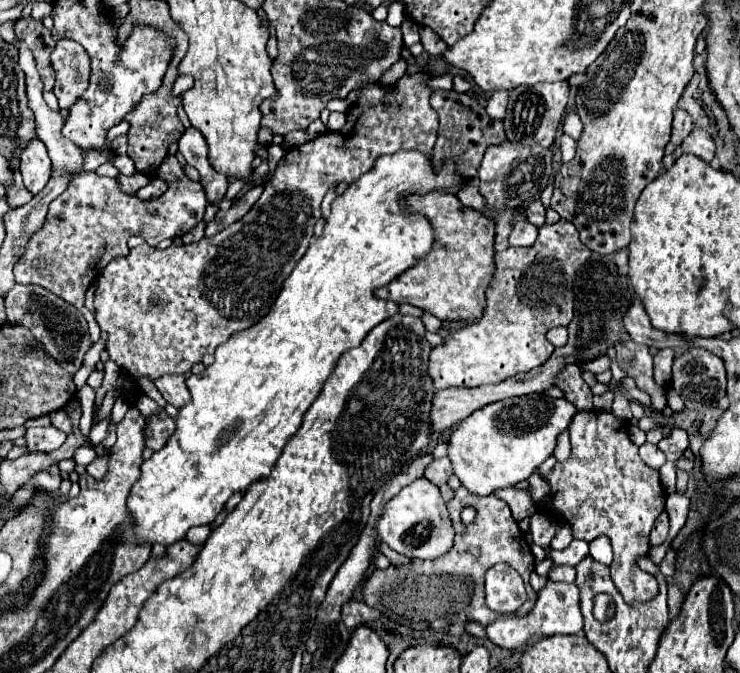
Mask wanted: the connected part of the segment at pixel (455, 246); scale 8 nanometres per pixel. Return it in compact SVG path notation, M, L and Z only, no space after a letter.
M433 191L427 195L413 195L405 201L405 205L411 211L423 213L431 223L437 227L435 235L435 249L429 253L427 259L423 259L421 267L413 267L407 273L401 273L391 285L377 289L375 295L381 299L391 299L395 303L411 303L415 307L421 307L423 311L439 317L441 321L479 321L483 317L487 297L485 291L491 287L493 273L495 273L495 221L485 217L483 213L465 207L455 193L449 191Z

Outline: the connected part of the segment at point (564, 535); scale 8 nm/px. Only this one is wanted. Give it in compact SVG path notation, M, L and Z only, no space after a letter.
M561 523L560 528L557 528L556 534L551 541L552 549L561 551L570 544L572 532L567 525L567 523Z

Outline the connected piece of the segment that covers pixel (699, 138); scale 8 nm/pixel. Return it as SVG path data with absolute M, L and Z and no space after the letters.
M695 127L689 133L689 137L685 137L685 141L679 145L679 149L675 149L673 157L677 159L683 153L693 153L693 155L697 155L697 157L701 157L703 161L709 163L715 157L715 141L713 141L713 137L705 129Z

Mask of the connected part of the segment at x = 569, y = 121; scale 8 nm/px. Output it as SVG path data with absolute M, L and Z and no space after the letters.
M569 113L569 115L565 117L565 121L563 121L563 131L565 131L567 135L571 135L575 141L581 139L583 123L581 123L581 119L579 119L577 113Z

